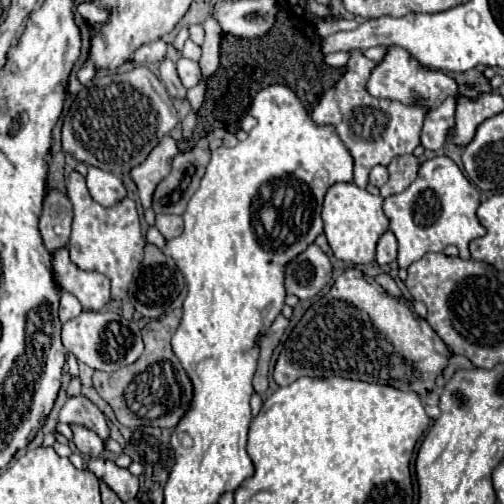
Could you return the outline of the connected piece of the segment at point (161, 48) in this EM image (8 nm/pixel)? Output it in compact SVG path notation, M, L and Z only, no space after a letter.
M155 40L155 42L149 42L149 44L143 44L141 48L135 50L133 54L133 60L137 64L149 64L149 62L159 62L165 58L165 52L167 52L167 44L163 40Z

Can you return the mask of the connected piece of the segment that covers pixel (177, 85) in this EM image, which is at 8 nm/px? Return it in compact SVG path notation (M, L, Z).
M165 58L163 62L161 62L161 66L159 66L159 78L161 78L161 82L165 84L165 88L167 88L167 92L171 94L171 96L175 96L175 98L185 98L185 88L183 88L183 84L181 84L181 80L179 80L179 76L177 76L177 70L175 70L175 62L173 60L169 60L169 58Z

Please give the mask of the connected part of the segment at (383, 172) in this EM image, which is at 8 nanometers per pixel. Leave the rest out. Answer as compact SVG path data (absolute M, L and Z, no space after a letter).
M375 166L375 168L371 170L369 184L373 184L373 186L381 188L381 186L387 182L387 178L389 178L389 174L387 174L387 168L385 168L385 166Z

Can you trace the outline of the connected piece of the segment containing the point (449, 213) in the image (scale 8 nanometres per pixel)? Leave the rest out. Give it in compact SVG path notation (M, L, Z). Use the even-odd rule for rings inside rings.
M433 156L419 166L417 180L403 190L385 198L385 216L391 222L391 232L397 238L399 268L407 268L427 252L443 252L445 246L455 244L461 258L469 256L469 242L483 236L485 228L477 220L479 190L463 176L459 166L447 156Z

